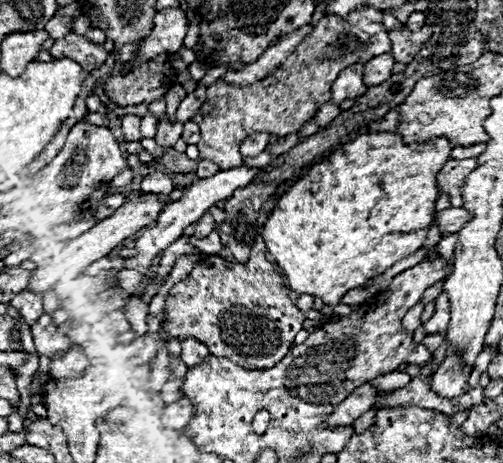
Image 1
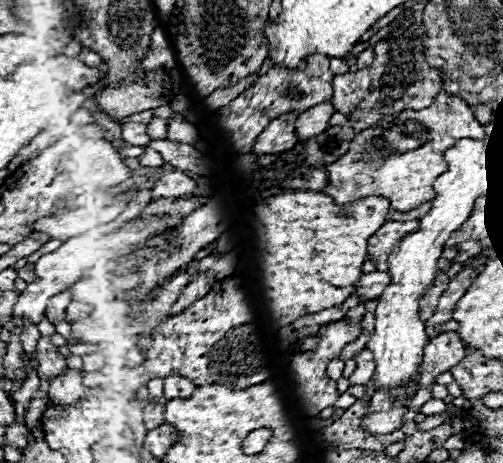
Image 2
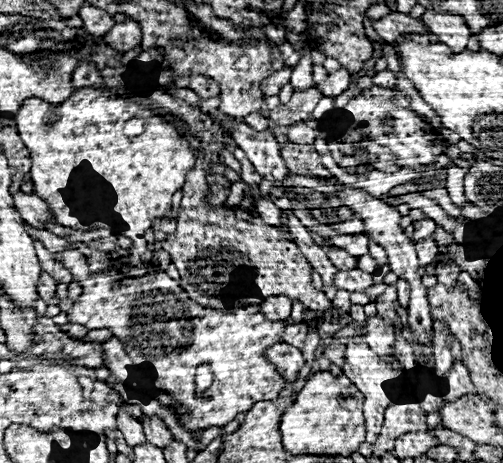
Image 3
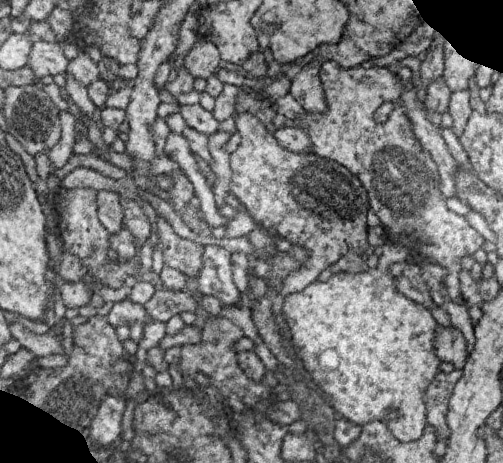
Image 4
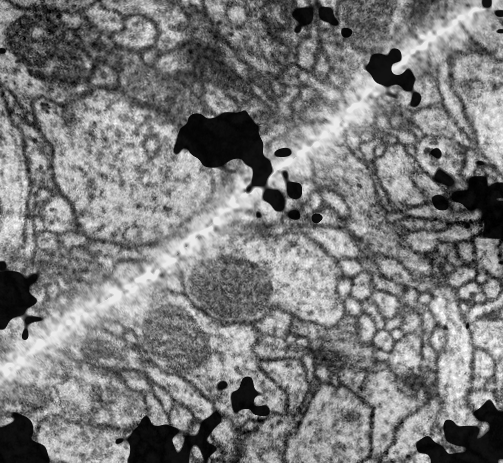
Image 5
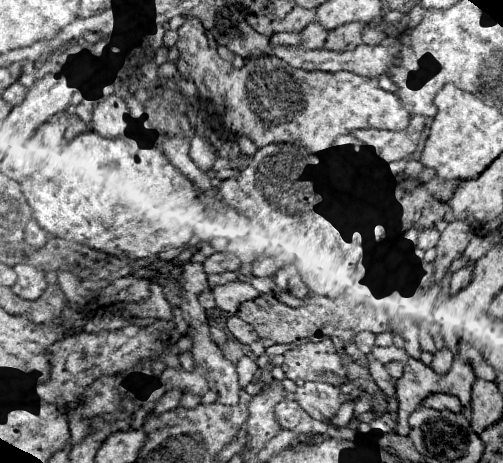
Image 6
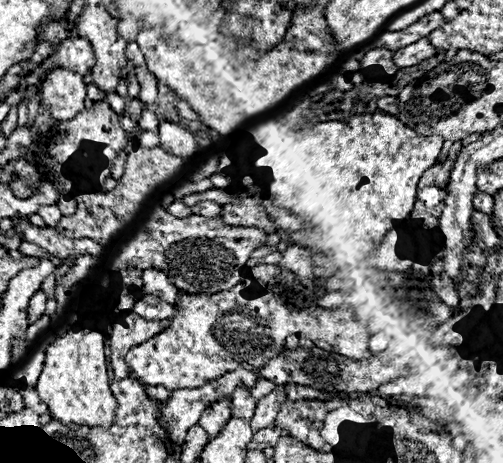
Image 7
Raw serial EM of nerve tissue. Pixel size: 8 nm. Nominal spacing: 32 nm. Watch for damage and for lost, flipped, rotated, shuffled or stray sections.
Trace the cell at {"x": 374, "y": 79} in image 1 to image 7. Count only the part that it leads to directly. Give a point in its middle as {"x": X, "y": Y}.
{"x": 410, "y": 56}

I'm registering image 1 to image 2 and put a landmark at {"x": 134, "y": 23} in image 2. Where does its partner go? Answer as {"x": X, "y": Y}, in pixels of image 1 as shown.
{"x": 138, "y": 5}

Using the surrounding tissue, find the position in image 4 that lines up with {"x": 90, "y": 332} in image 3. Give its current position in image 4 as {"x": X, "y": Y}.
{"x": 465, "y": 216}

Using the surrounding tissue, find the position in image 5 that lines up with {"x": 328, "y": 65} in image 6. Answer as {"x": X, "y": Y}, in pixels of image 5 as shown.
{"x": 205, "y": 405}

